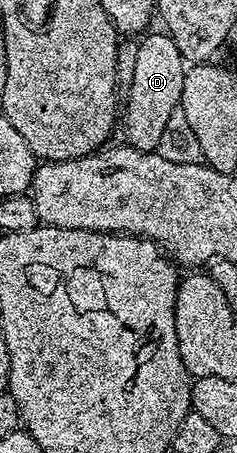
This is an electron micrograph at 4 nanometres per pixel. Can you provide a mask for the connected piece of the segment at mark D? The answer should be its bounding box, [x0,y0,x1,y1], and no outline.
[123,31,187,153]

